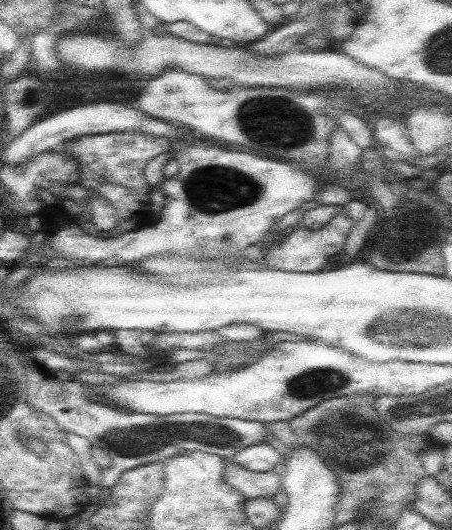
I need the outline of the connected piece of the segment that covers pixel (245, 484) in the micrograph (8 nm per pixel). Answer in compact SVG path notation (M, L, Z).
M229 458L225 471L226 483L241 491L247 500L273 499L283 489L282 475L273 470L261 473L249 471L233 458Z

